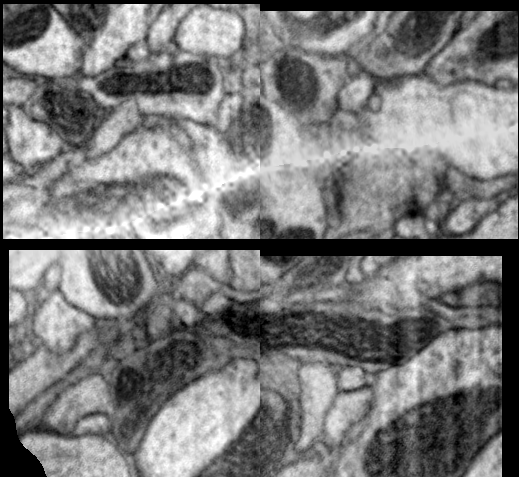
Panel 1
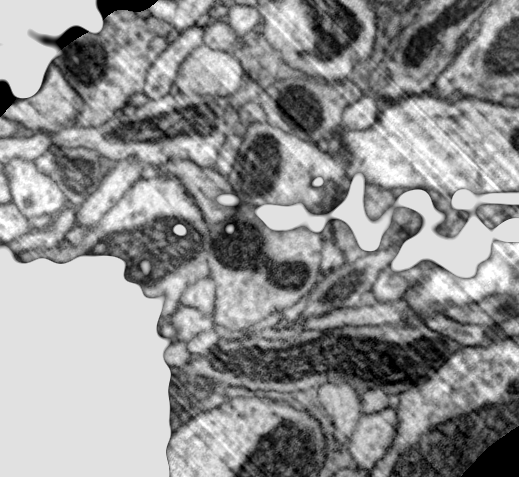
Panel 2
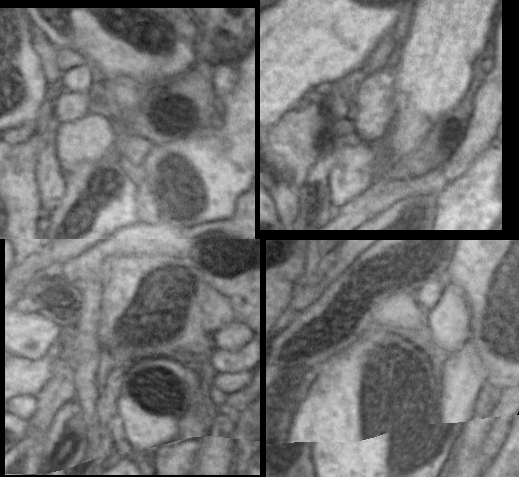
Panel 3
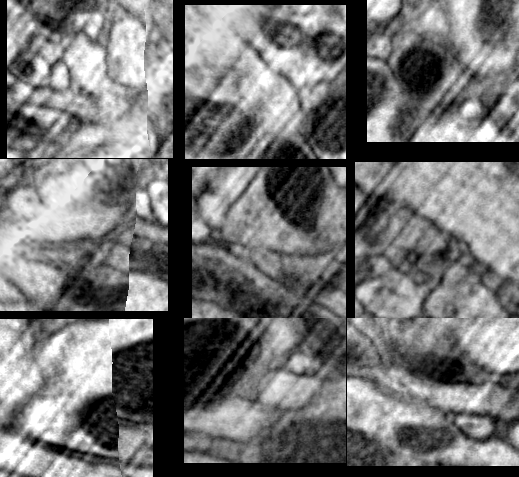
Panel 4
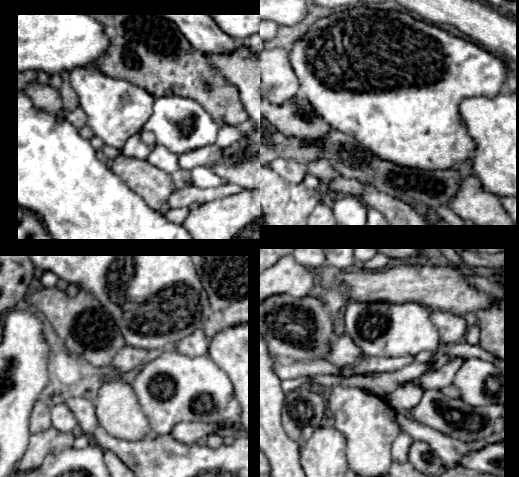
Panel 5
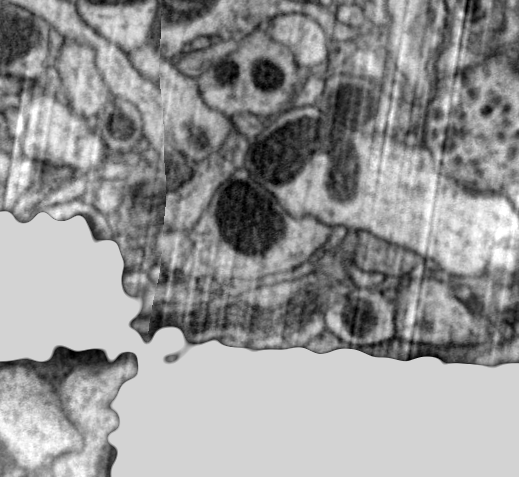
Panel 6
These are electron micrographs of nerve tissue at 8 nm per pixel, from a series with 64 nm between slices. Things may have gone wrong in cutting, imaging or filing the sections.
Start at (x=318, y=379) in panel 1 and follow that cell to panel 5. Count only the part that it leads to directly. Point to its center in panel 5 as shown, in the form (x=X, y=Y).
(x=273, y=80)

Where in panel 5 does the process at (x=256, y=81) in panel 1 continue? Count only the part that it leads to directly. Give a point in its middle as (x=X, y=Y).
(x=125, y=358)

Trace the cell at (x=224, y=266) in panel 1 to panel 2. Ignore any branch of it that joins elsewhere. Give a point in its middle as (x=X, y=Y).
(x=201, y=295)

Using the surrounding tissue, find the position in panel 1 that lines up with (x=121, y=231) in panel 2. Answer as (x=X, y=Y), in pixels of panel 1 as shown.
(x=112, y=184)

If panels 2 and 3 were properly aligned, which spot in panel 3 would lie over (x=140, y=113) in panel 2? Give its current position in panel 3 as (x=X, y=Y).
(x=56, y=217)

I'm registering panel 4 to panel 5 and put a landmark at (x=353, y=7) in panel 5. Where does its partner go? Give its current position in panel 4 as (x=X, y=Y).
(x=222, y=404)

